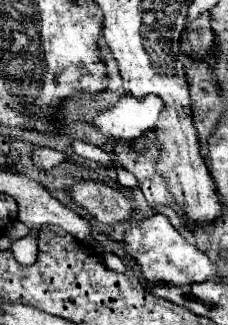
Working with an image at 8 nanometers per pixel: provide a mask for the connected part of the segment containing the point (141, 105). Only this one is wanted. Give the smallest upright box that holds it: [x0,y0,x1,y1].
[82,94,164,142]

